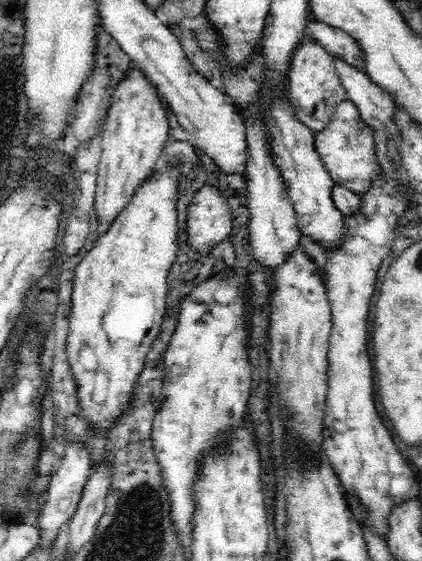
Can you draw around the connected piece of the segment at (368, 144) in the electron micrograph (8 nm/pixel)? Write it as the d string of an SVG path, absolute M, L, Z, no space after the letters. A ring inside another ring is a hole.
M350 99L339 103L328 125L322 131L315 132L317 154L334 183L344 186L358 195L362 195L381 172L373 132L372 127L362 121L358 108Z

